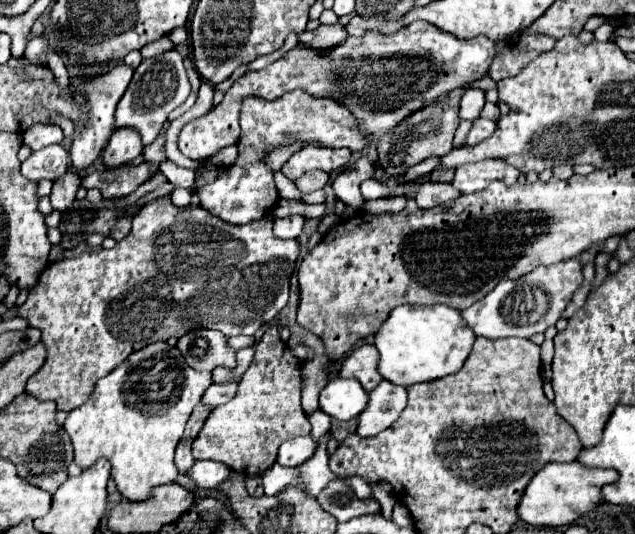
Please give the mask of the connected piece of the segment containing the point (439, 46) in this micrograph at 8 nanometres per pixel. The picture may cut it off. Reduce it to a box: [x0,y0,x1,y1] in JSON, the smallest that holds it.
[177,20,495,162]

